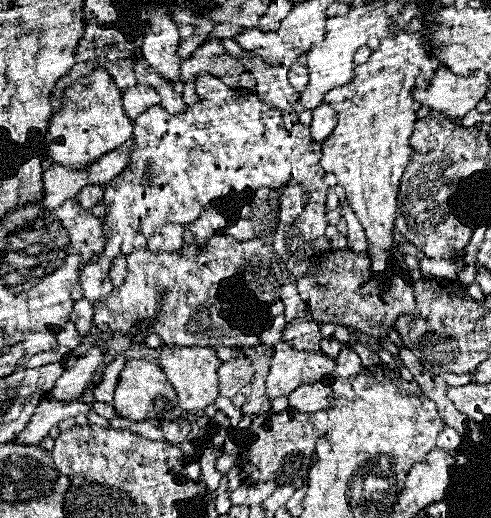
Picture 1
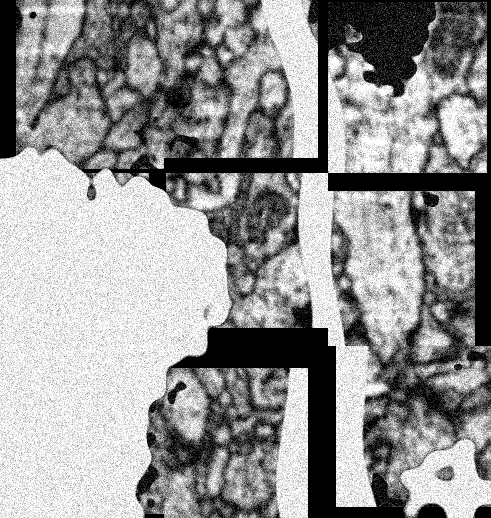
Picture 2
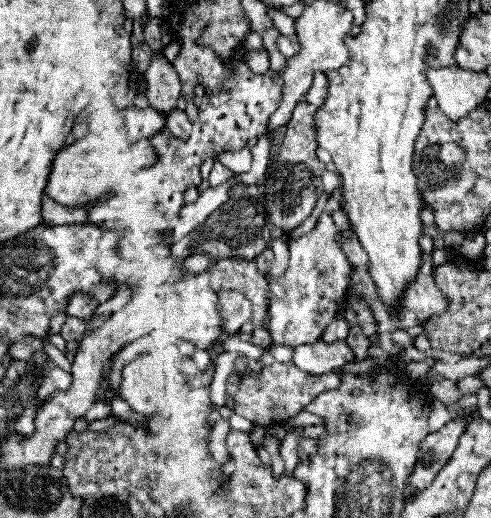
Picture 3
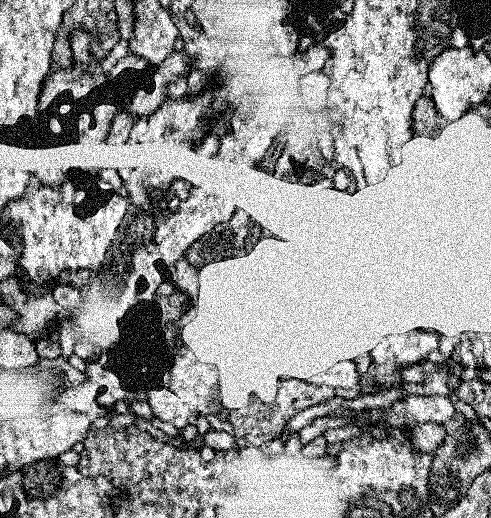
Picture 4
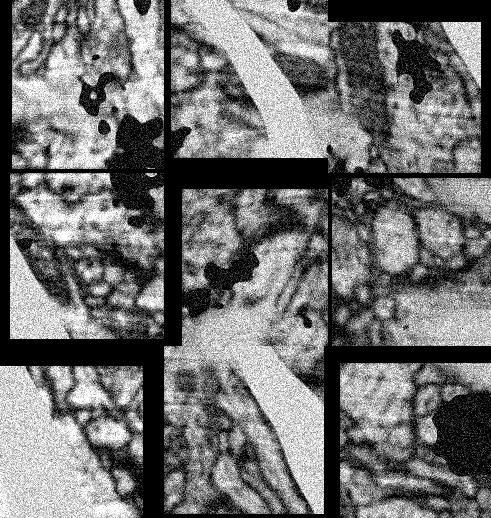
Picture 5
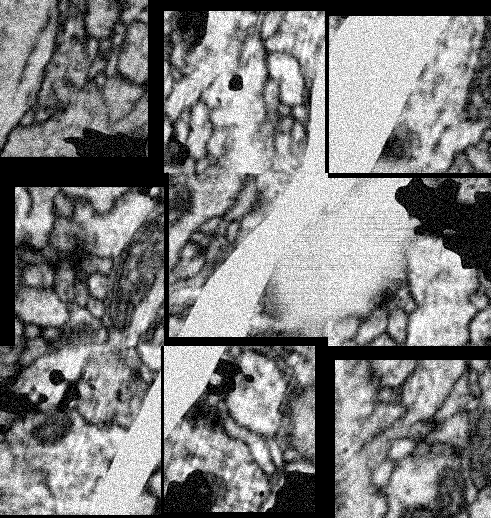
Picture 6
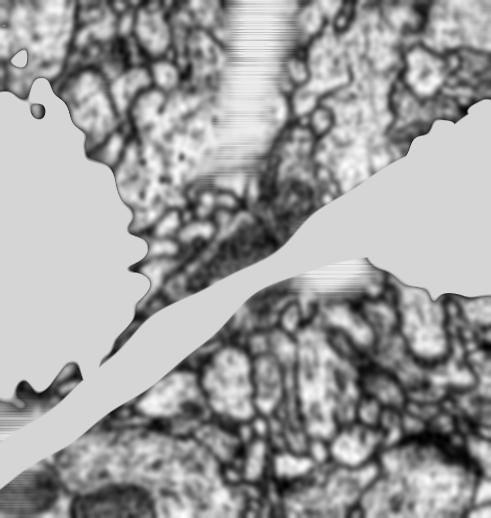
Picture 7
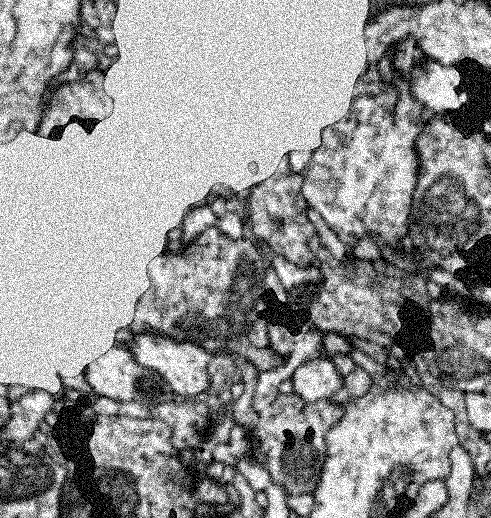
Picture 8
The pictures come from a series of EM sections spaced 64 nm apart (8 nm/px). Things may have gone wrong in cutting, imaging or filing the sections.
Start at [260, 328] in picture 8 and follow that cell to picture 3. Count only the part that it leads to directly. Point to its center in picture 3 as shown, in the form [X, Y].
[265, 262]

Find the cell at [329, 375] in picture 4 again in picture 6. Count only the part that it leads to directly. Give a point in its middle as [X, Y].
[394, 369]

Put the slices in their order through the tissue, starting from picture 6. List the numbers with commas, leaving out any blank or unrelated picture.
6, 5, 4, 2, 3, 7, 1, 8

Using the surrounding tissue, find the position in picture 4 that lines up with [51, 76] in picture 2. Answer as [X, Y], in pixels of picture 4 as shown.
[43, 45]

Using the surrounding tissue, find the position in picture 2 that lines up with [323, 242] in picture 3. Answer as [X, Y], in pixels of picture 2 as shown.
[291, 266]

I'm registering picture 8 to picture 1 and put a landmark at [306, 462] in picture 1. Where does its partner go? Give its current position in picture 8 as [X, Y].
[315, 459]

